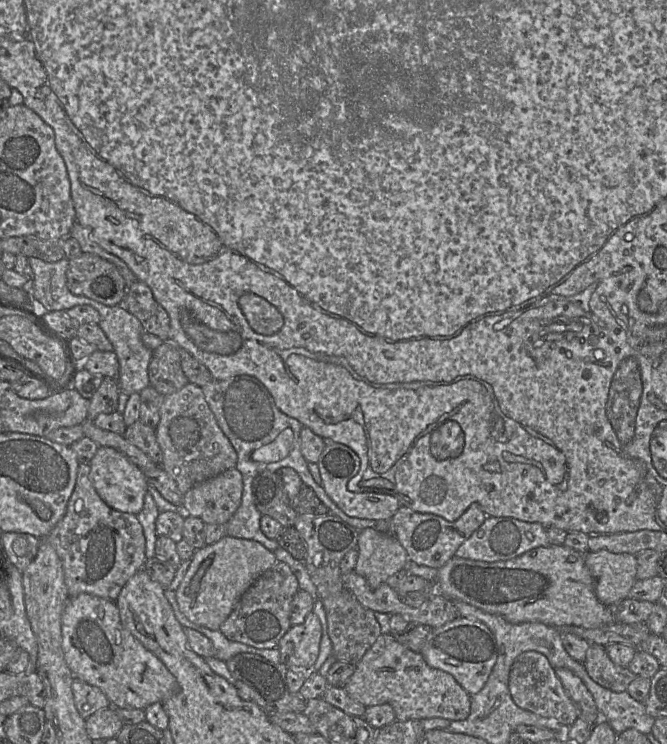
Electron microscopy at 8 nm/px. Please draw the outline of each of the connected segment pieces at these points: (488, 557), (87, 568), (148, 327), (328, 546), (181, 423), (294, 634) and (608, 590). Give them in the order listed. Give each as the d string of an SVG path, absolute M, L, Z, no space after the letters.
M487 517L483 524L461 544L455 556L484 562L506 561L537 547L549 545L546 528L540 523L526 522L510 517Z
M80 464L66 513L46 537L59 556L69 598L81 593L116 602L127 581L147 561L145 536L137 516L109 507L90 480L90 464Z
M137 280L129 286L123 305L139 319L144 332L154 334L163 341L169 340L169 314L146 283Z
M331 513L297 515L293 527L307 545L304 563L317 588L318 599L324 605L328 635L333 646L332 655L337 661L356 665L382 634L375 612L360 604L353 593L346 588L344 576L340 570L343 557L357 547L360 531Z
M190 382L164 397L156 438L162 451L161 468L176 482L183 496L196 484L234 468L237 463L236 451L219 427L202 388Z
M311 611L303 623L292 625L279 641L280 662L288 669L312 670L319 655L321 638L320 619Z
M606 549L588 551L585 565L593 578L595 595L602 604L608 607L628 598L637 580L636 555Z

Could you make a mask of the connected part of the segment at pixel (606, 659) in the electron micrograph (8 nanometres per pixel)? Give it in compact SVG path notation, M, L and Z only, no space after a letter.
M590 644L583 665L596 683L614 692L626 691L637 677L627 667L613 663L605 647L599 644Z

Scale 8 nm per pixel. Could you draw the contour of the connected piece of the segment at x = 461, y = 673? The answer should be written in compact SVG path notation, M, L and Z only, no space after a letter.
M461 616L433 628L420 653L429 666L451 674L470 696L485 686L497 661L496 639L491 630L476 619Z

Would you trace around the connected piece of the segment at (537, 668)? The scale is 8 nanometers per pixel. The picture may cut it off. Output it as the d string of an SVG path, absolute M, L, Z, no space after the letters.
M537 651L524 652L515 659L509 675L509 691L518 707L543 717L555 718L563 726L571 726L578 718L578 708L566 693L555 669L548 658Z

